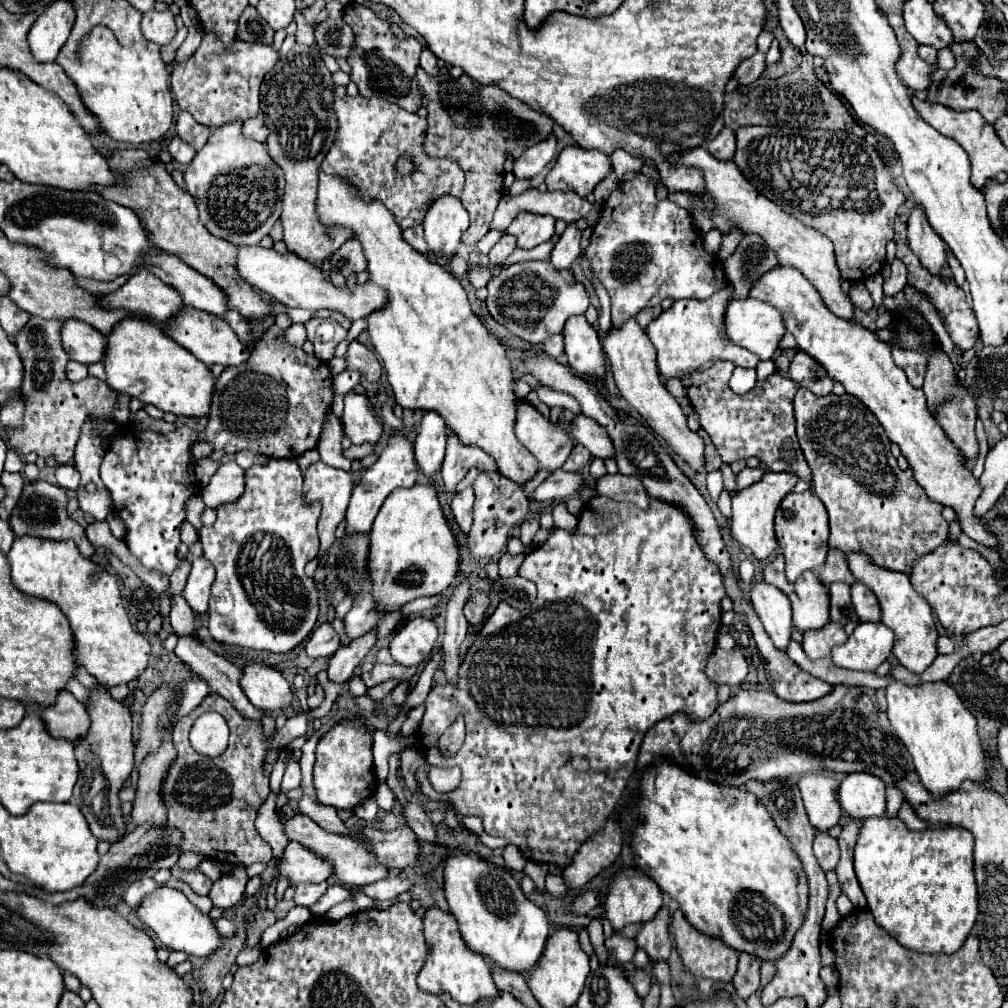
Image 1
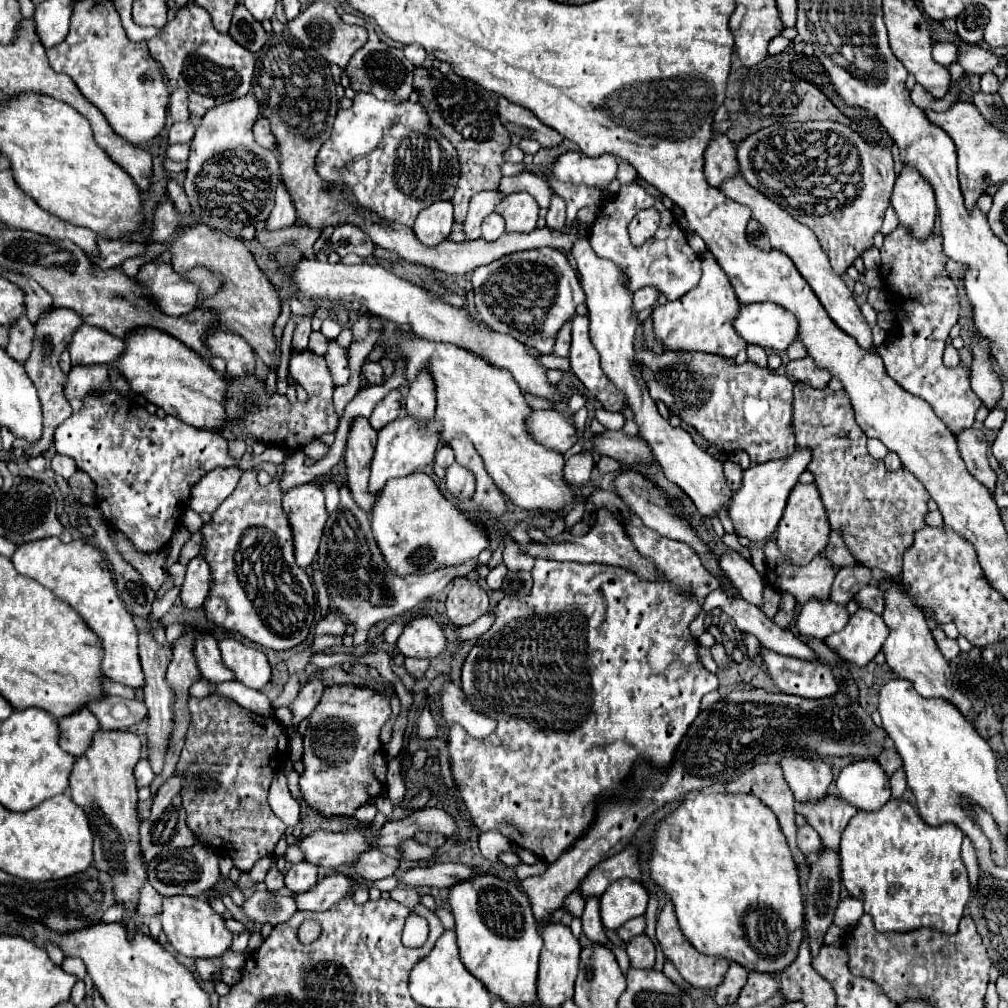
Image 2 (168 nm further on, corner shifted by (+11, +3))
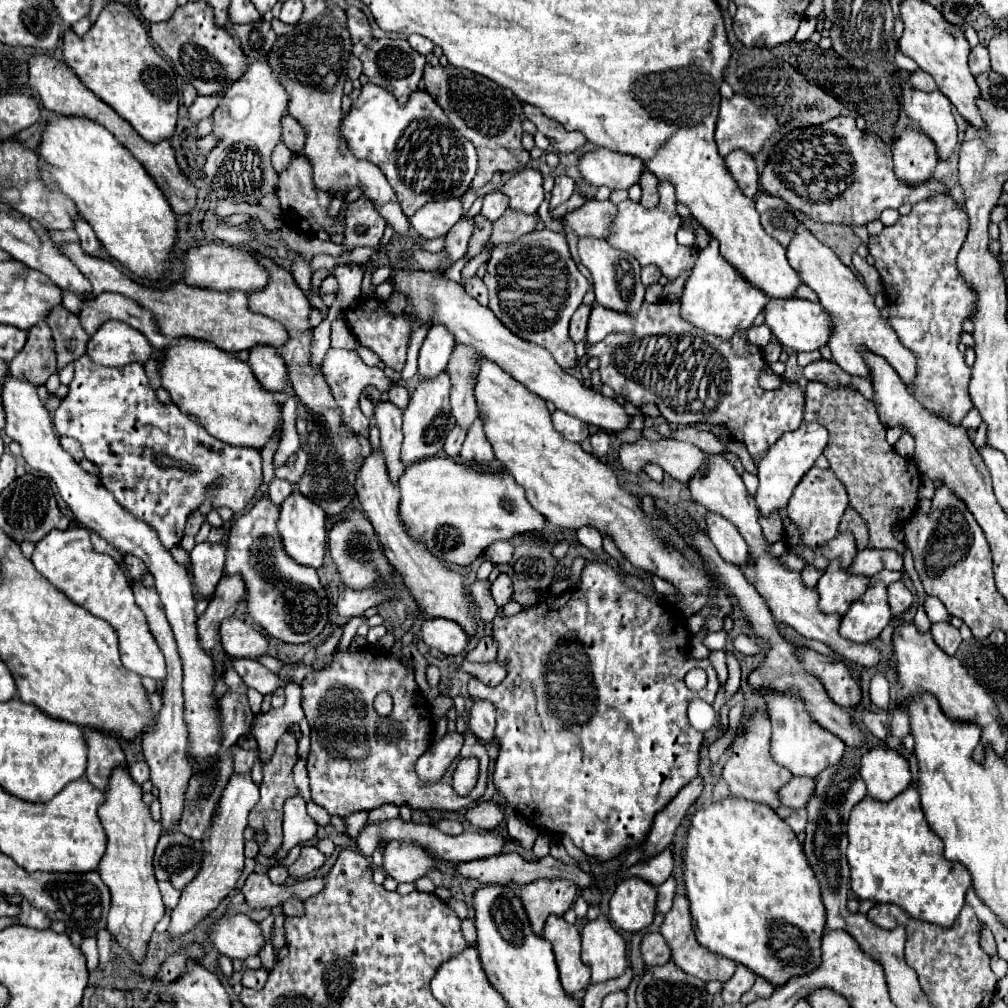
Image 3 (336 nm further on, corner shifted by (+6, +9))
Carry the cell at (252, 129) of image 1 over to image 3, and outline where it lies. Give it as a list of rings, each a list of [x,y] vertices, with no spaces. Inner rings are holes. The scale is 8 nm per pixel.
[[[284,116],[282,120],[282,142],[292,150],[292,152],[302,152],[304,148],[304,128],[296,122],[292,116]]]

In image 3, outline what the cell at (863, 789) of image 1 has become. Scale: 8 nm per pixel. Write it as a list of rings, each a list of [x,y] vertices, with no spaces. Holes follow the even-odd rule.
[[[880,746],[862,756],[860,774],[866,782],[868,794],[880,802],[892,800],[912,782],[908,760],[896,750]]]

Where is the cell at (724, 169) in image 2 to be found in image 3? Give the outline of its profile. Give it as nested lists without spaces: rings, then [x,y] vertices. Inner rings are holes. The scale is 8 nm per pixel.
[[[734,150],[730,152],[730,156],[724,158],[726,164],[728,164],[728,170],[730,174],[734,176],[734,180],[738,182],[740,190],[754,198],[756,192],[758,192],[758,178],[760,178],[760,172],[758,172],[758,166],[754,162],[754,158],[742,150]]]

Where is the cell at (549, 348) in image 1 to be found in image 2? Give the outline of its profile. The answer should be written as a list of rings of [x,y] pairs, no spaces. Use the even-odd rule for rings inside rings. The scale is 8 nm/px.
[[[565,324],[559,330],[559,336],[555,338],[555,350],[553,350],[553,354],[555,356],[567,356],[569,354],[569,344],[571,344],[571,330],[569,330],[569,324]]]

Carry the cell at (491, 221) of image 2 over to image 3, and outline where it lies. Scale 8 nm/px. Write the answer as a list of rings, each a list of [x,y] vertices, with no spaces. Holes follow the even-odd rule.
[[[494,190],[494,192],[488,192],[488,194],[484,196],[482,214],[484,214],[488,220],[496,222],[496,220],[504,214],[506,208],[508,208],[508,198],[502,194],[502,190]]]

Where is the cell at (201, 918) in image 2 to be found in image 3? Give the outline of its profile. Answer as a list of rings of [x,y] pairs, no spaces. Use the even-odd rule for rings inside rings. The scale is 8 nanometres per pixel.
[[[224,914],[218,918],[210,930],[210,938],[218,952],[230,960],[246,960],[248,956],[258,956],[266,942],[260,924],[244,914]]]

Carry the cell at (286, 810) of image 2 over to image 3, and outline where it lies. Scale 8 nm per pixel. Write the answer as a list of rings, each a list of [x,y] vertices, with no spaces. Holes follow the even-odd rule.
[[[300,796],[288,798],[284,804],[284,844],[276,852],[276,860],[282,862],[290,848],[312,840],[316,836],[316,830],[318,824],[308,816],[306,800],[302,800]]]

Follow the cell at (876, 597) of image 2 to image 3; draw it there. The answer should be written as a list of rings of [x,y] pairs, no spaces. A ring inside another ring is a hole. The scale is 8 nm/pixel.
[[[894,582],[888,586],[888,600],[890,600],[890,610],[892,610],[894,618],[898,618],[906,610],[910,610],[912,602],[914,602],[914,598],[912,598],[910,590],[904,586],[904,582]]]

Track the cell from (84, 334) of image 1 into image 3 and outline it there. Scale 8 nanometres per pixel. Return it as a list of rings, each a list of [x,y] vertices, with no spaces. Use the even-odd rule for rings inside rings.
[[[108,320],[88,342],[88,356],[102,366],[126,366],[130,362],[144,364],[154,354],[148,338],[136,328]]]

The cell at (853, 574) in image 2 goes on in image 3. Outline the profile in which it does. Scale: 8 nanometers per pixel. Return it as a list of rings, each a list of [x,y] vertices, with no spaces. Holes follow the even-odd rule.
[[[864,548],[852,562],[852,572],[874,576],[880,570],[902,570],[902,556],[896,550],[878,550],[878,548]]]

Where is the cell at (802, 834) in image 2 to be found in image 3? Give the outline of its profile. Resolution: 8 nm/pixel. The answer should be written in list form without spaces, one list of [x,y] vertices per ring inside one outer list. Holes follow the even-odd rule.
[[[798,808],[798,810],[794,810],[794,812],[790,812],[786,818],[784,818],[784,822],[788,822],[788,826],[798,834],[798,832],[804,832],[804,828],[806,828],[806,810],[804,808]]]

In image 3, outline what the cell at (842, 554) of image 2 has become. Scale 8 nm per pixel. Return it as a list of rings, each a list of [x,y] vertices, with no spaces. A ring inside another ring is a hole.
[[[848,508],[848,510],[844,512],[838,530],[840,530],[840,532],[852,532],[854,538],[856,538],[858,550],[864,550],[864,548],[868,546],[868,526],[864,524],[862,516],[860,516],[856,510]]]

